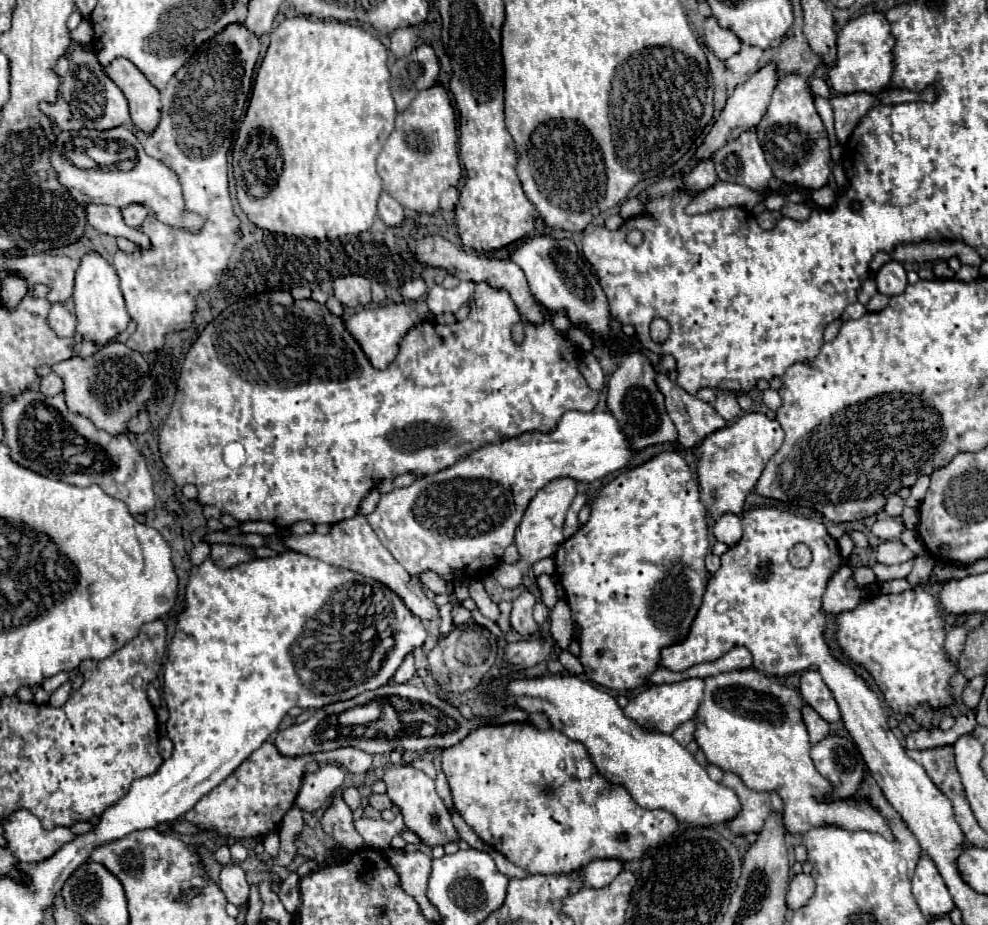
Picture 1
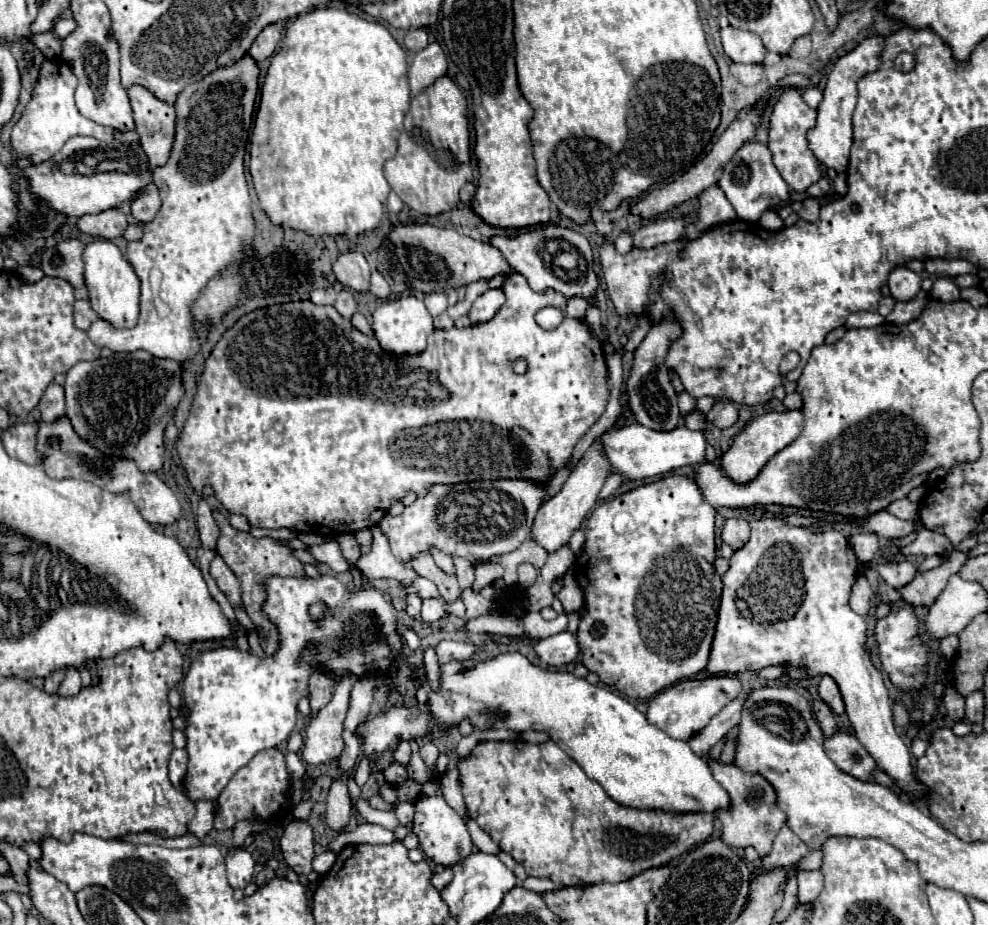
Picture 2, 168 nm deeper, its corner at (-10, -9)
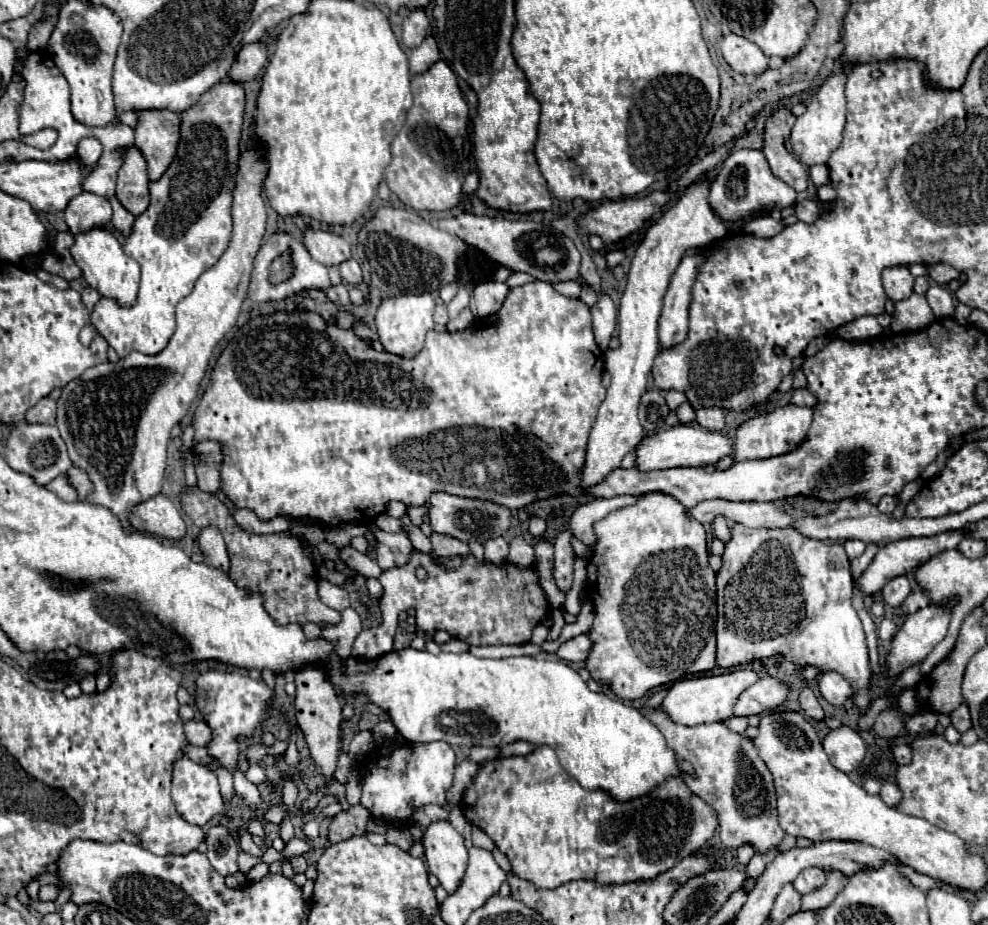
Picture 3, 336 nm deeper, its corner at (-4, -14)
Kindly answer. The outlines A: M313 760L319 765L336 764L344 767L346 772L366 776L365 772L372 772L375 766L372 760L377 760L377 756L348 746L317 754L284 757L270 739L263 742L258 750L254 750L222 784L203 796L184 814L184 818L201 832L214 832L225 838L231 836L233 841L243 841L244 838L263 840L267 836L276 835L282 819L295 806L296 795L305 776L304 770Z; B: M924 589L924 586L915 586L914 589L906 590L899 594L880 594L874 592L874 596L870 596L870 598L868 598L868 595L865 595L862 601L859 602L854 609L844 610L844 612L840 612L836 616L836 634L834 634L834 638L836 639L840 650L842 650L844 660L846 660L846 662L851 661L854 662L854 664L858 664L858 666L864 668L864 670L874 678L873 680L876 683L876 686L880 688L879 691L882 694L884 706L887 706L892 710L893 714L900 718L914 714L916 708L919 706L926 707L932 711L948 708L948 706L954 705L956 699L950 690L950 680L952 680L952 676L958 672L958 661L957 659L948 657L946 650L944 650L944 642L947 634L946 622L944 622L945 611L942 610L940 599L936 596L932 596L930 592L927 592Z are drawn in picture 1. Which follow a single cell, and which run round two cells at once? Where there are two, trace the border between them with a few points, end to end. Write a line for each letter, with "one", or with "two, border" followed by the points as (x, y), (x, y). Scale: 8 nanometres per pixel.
A: one
B: one

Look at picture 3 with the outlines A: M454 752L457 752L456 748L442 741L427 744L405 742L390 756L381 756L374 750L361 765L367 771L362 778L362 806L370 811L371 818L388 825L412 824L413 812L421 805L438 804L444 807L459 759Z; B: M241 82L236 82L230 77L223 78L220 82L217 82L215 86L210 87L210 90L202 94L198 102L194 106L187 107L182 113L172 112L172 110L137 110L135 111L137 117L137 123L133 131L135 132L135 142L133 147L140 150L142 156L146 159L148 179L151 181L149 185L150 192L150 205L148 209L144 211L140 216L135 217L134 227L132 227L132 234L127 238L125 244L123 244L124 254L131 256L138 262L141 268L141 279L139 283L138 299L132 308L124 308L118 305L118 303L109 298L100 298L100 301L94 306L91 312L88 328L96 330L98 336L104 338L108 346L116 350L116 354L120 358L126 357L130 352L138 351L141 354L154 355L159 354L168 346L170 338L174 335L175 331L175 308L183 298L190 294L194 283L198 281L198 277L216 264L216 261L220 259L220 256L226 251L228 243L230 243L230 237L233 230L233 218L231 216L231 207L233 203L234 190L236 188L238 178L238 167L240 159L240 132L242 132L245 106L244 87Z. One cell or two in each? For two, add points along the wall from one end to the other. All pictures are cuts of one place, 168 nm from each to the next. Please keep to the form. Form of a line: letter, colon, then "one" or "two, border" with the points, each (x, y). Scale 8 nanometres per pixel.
A: one
B: two, border (179, 113), (178, 140), (174, 157), (161, 176), (151, 181)

